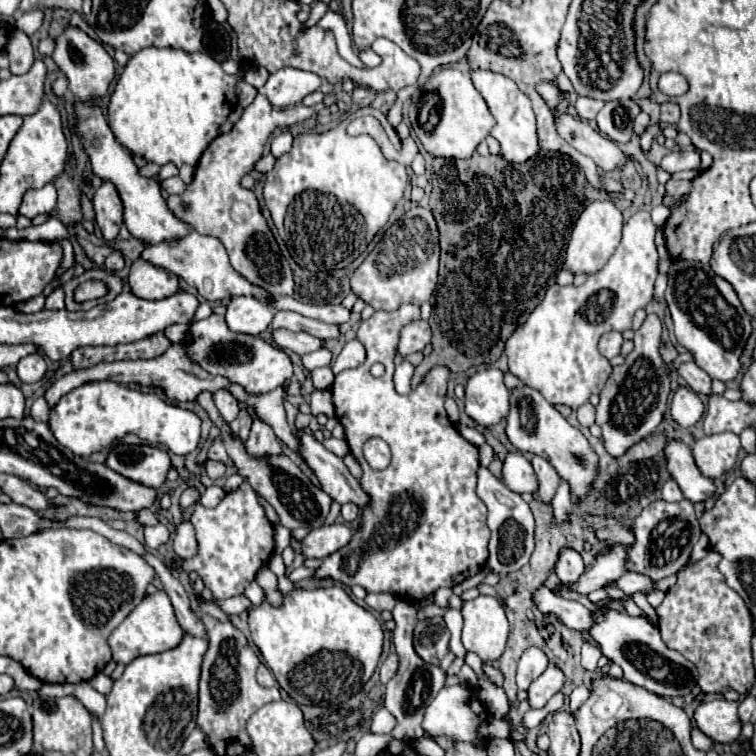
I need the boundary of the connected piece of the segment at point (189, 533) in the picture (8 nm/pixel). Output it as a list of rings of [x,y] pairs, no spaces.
[[[184,520],[176,526],[174,532],[174,552],[178,558],[190,558],[196,554],[196,538],[194,538],[194,526]]]

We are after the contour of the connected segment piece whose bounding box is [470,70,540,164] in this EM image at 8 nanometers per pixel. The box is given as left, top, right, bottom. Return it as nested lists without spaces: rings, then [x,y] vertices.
[[[474,70],[470,72],[470,76],[476,90],[486,100],[492,116],[496,118],[496,126],[492,128],[490,136],[494,136],[500,142],[500,156],[508,164],[522,164],[534,158],[540,152],[540,142],[538,142],[538,132],[536,132],[536,118],[534,118],[534,112],[526,94],[522,94],[518,86],[502,74],[494,74],[488,70]]]

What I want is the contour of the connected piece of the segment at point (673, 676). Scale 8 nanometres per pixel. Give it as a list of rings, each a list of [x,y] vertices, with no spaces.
[[[598,608],[598,610],[592,612],[592,626],[588,628],[588,636],[590,636],[590,642],[596,642],[600,646],[602,654],[608,660],[612,660],[614,664],[618,664],[624,670],[624,678],[628,682],[632,682],[636,686],[642,686],[642,688],[646,688],[654,694],[686,696],[686,694],[690,694],[692,686],[698,680],[696,666],[690,660],[686,660],[682,654],[678,654],[676,650],[670,650],[662,642],[658,628],[654,628],[646,616],[630,616],[626,612],[618,612],[618,610],[612,610],[612,608]]]

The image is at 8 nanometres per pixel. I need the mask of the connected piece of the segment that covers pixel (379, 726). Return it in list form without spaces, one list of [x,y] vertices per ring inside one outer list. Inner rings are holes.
[[[378,708],[376,714],[374,714],[374,720],[372,720],[372,728],[370,730],[376,732],[376,734],[388,734],[394,726],[396,726],[394,716],[386,708]]]

